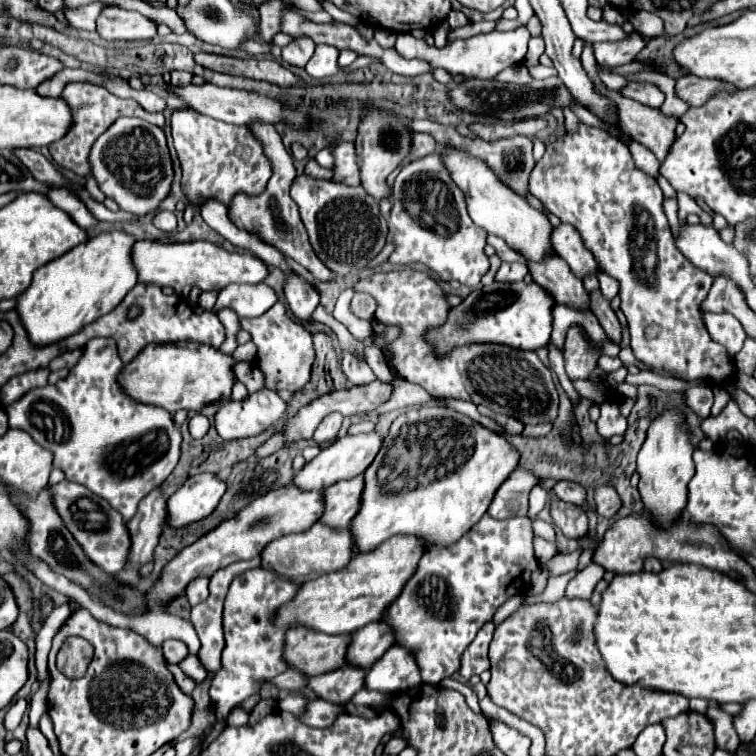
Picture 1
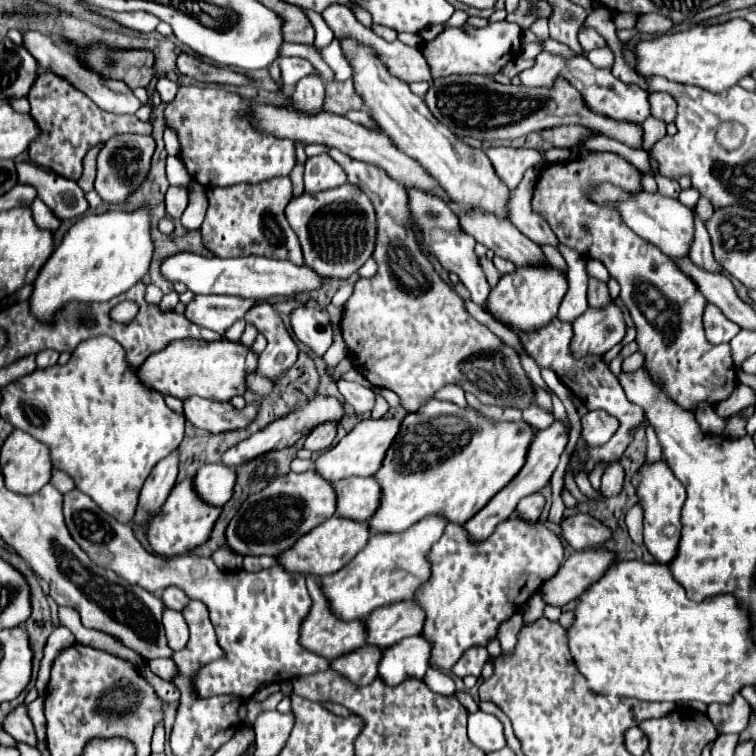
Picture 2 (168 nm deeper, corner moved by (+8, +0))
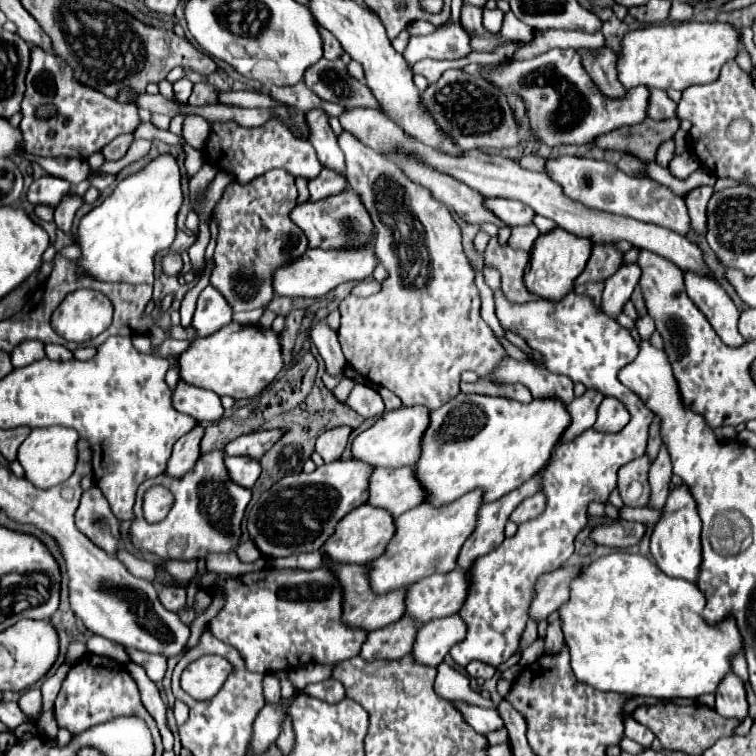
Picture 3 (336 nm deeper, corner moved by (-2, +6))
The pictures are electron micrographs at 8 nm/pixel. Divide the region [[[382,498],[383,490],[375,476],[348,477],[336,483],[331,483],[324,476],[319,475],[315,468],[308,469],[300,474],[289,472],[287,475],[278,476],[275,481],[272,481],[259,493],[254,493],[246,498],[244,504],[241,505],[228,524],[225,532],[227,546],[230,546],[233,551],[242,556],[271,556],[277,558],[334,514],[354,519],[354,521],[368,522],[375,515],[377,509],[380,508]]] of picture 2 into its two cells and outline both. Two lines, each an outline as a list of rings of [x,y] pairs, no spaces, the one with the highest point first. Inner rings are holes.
[[[315,468],[303,473],[278,476],[259,493],[246,498],[228,524],[227,546],[242,556],[279,557],[302,537],[336,514],[337,493],[334,484]]]
[[[348,477],[333,483],[337,493],[336,515],[368,522],[380,508],[383,490],[372,477]]]

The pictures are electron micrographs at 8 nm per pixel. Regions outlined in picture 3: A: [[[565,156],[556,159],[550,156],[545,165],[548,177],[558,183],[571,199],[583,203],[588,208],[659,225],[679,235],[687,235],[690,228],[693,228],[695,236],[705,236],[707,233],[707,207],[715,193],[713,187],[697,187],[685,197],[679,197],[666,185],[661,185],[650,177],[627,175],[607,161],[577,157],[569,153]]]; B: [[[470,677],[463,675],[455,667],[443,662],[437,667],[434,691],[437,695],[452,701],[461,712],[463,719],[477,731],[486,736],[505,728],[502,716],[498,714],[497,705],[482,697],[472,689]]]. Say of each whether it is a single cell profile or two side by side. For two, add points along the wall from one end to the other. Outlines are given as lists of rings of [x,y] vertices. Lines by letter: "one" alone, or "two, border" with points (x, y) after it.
A: two, border (683, 197), (687, 212), (691, 227)
B: two, border (453, 702), (460, 701), (471, 705), (496, 708)

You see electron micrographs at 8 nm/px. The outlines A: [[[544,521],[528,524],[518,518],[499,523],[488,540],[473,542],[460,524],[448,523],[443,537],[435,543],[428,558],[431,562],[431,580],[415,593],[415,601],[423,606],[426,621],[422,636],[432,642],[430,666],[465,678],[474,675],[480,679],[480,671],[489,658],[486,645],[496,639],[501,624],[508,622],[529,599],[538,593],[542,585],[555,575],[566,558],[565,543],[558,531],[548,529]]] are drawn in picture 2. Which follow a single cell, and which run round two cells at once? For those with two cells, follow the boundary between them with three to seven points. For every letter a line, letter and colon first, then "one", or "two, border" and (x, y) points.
A: two, border (485, 648), (471, 647), (453, 665), (450, 672)

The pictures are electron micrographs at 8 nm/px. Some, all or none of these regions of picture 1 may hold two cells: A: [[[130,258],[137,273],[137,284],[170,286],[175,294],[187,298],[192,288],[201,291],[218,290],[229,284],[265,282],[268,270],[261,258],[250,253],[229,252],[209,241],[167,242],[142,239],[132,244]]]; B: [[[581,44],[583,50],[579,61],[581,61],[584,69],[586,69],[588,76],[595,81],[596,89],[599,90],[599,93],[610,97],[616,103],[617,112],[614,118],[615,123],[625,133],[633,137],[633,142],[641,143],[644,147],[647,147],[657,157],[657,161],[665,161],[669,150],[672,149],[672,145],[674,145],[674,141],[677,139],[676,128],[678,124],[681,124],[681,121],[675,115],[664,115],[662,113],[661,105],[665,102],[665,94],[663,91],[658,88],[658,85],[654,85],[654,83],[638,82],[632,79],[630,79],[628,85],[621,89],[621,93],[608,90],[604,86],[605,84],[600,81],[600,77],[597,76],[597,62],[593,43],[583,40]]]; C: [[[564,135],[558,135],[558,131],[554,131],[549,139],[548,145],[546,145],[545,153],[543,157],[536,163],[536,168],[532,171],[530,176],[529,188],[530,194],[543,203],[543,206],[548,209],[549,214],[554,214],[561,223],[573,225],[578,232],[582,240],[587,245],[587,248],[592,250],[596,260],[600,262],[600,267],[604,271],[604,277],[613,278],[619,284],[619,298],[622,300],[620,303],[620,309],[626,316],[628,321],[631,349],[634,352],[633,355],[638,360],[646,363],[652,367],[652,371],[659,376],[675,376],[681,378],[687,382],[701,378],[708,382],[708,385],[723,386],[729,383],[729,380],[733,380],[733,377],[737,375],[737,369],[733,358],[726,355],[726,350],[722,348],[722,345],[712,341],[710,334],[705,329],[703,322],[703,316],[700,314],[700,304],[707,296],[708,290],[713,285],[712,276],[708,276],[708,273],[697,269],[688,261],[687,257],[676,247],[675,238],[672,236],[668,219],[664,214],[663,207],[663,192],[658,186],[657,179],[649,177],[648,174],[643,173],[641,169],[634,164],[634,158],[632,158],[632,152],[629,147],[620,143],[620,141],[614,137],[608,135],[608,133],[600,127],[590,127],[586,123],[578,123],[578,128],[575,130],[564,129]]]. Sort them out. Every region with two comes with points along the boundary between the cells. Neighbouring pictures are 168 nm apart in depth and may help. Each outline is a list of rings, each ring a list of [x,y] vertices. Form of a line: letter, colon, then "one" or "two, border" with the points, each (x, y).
A: one
B: two, border (620, 93), (641, 104), (660, 108)
C: one

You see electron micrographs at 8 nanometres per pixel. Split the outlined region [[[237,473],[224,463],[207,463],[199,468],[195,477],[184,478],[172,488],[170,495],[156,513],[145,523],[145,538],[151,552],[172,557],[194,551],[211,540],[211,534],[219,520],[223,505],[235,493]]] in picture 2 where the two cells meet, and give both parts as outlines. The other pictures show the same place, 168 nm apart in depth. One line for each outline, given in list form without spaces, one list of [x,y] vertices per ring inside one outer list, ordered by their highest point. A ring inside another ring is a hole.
[[[207,463],[199,468],[193,485],[199,497],[210,505],[223,506],[235,493],[237,473],[224,463]]]
[[[184,478],[172,488],[170,495],[156,513],[145,523],[145,538],[147,538],[151,552],[157,555],[172,557],[194,551],[211,540],[211,534],[219,520],[223,506],[210,505],[199,497],[193,485],[193,478]]]

